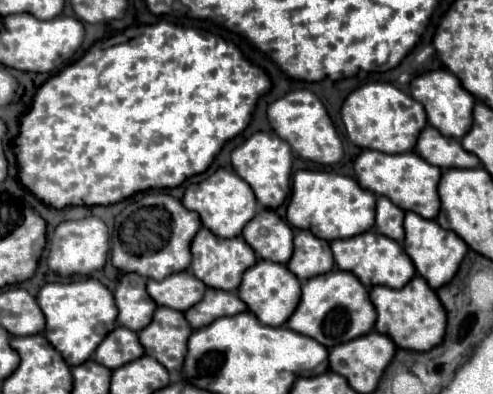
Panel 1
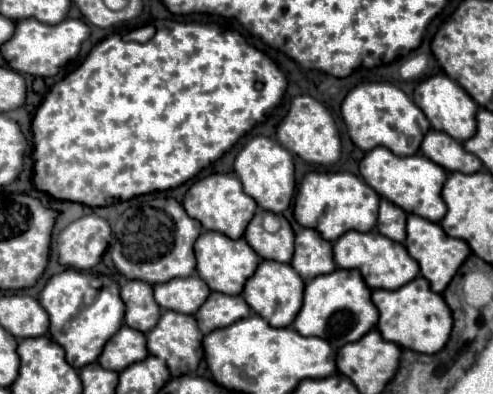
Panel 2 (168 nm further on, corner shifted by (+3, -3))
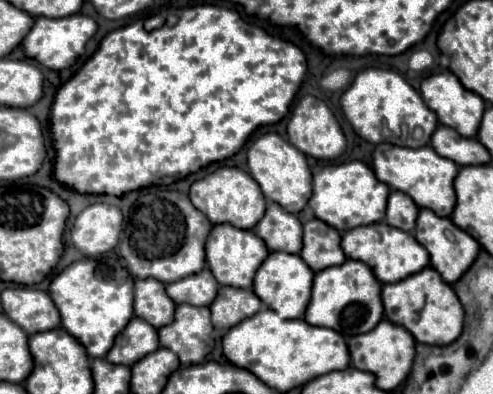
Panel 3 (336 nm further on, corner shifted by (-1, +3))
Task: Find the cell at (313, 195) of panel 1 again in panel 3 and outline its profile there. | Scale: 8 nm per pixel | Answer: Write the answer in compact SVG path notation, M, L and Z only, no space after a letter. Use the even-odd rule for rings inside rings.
M349 162L341 166L327 166L313 176L313 196L309 206L319 220L331 224L339 232L345 232L357 226L379 222L387 208L387 196L389 186L379 182L369 166L363 162Z

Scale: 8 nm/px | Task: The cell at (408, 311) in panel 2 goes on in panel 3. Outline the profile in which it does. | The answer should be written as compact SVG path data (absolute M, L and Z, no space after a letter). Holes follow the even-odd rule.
M423 268L417 274L407 276L401 282L385 284L381 290L385 318L397 326L403 326L417 342L431 346L447 346L455 342L463 330L463 306L453 288L445 284L433 268Z

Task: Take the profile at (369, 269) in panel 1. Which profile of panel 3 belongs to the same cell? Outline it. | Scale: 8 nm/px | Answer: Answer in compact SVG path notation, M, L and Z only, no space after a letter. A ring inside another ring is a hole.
M377 222L377 224L369 224L369 226L357 226L353 230L347 230L343 240L341 240L341 248L343 248L347 258L365 262L373 270L375 278L383 284L399 282L399 280L415 274L415 272L421 272L429 264L427 250L411 234L407 234L399 228L393 228L385 222Z

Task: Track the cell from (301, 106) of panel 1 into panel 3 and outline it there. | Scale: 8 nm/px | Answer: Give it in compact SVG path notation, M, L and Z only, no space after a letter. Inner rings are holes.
M303 96L297 102L291 120L287 124L287 136L295 148L299 148L303 154L313 156L317 160L333 160L345 152L345 136L341 132L339 122L335 120L327 104L315 96Z

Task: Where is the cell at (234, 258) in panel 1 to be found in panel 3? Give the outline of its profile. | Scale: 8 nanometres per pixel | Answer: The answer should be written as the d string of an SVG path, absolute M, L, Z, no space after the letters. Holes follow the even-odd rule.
M231 224L213 226L207 238L205 252L207 252L207 266L211 268L215 280L219 280L221 286L233 286L233 288L251 288L257 268L269 254L267 246L253 230L239 230Z

